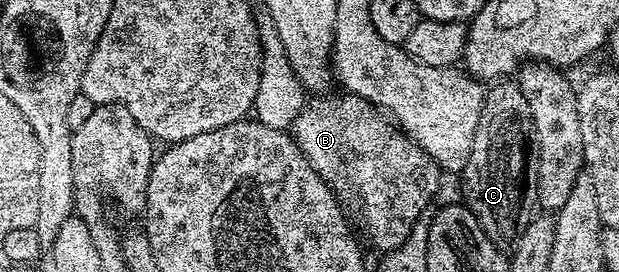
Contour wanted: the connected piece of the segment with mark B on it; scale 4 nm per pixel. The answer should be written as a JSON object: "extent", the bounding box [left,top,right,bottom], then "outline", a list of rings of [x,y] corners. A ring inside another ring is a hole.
{"extent":[290,95,442,255],"outline":[[[326,95],[313,96],[290,133],[325,184],[341,198],[356,204],[369,243],[380,255],[387,255],[406,243],[416,220],[429,212],[428,204],[440,189],[442,170],[422,146],[389,124],[368,101],[343,96],[334,101]]]}

